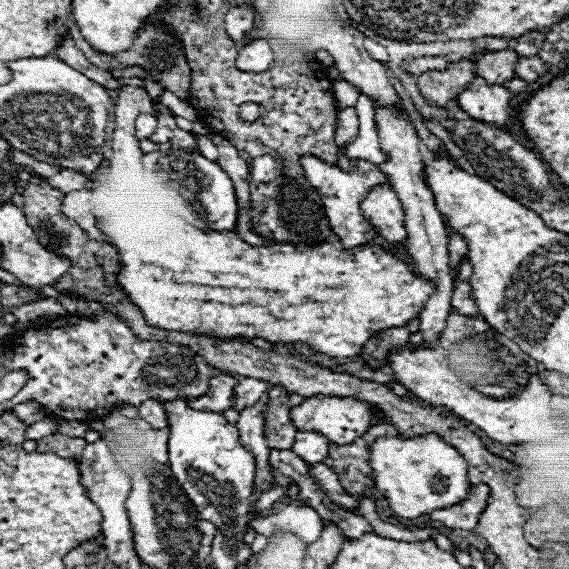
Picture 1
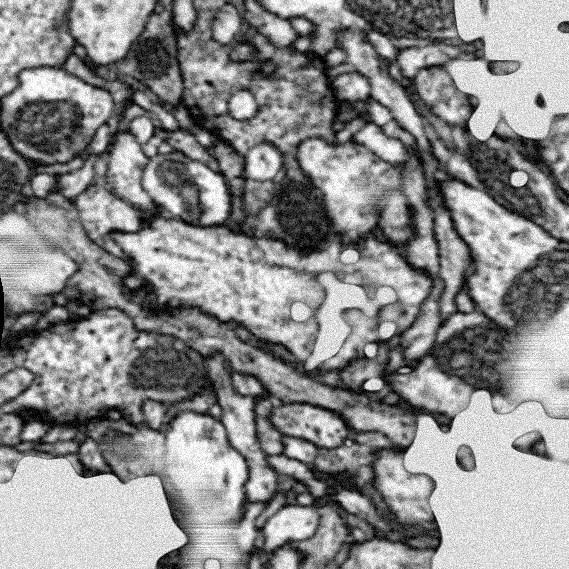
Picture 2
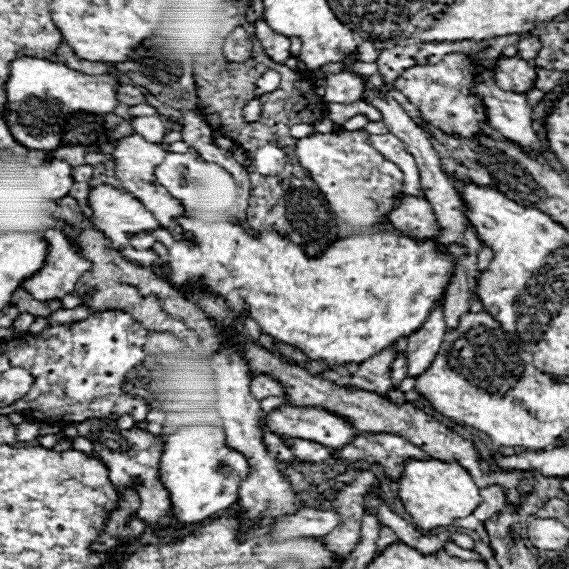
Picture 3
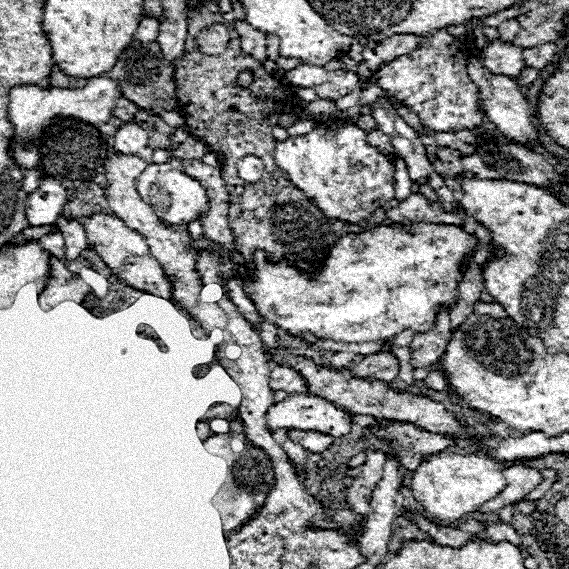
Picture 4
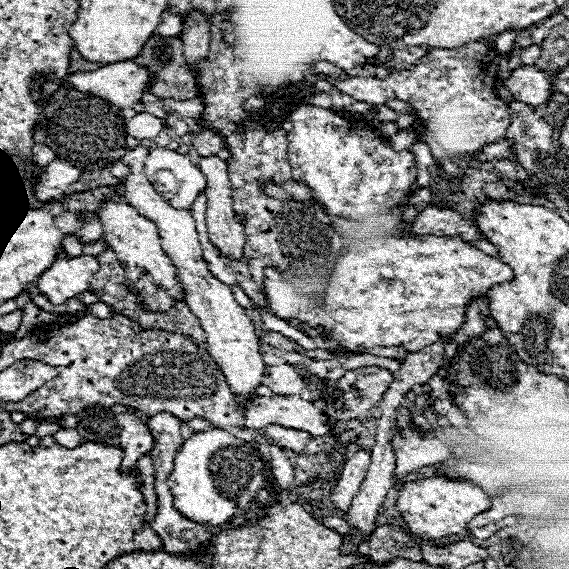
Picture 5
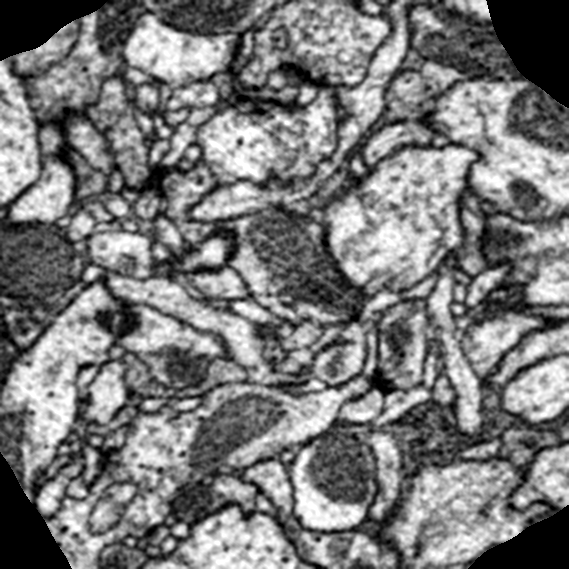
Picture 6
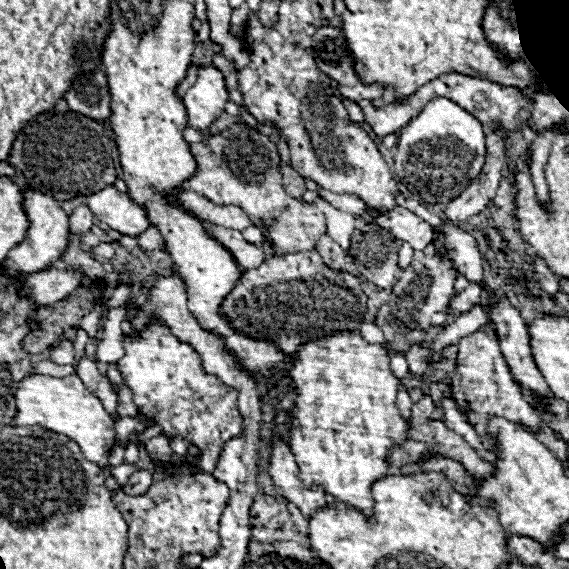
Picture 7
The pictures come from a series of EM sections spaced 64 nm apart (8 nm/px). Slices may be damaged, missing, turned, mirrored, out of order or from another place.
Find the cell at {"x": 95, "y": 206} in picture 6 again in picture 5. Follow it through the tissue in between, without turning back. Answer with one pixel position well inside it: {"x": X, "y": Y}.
{"x": 150, "y": 103}

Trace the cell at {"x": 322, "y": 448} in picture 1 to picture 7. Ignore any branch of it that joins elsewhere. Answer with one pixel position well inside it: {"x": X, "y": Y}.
{"x": 407, "y": 226}

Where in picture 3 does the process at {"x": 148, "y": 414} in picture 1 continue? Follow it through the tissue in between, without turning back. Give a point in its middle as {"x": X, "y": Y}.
{"x": 155, "y": 419}

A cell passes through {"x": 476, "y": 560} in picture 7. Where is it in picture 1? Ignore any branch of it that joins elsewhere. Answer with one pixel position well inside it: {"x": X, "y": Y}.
{"x": 540, "y": 287}

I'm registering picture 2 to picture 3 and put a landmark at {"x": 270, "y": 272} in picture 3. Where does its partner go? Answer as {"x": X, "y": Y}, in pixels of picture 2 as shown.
{"x": 258, "y": 276}

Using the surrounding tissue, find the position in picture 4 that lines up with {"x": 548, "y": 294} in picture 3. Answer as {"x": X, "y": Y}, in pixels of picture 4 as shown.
{"x": 547, "y": 275}

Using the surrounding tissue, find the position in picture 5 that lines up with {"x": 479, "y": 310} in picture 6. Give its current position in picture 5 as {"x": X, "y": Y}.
{"x": 434, "y": 411}

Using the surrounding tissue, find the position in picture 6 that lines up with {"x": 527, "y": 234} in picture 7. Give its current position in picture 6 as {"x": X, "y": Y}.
{"x": 453, "y": 468}

